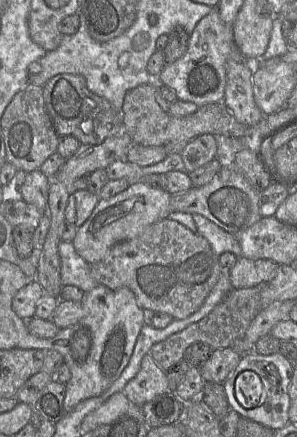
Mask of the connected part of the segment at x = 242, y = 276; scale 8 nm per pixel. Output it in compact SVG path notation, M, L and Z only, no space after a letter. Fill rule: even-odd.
M240 257L230 269L233 289L249 288L268 282L276 274L279 265L269 259Z

